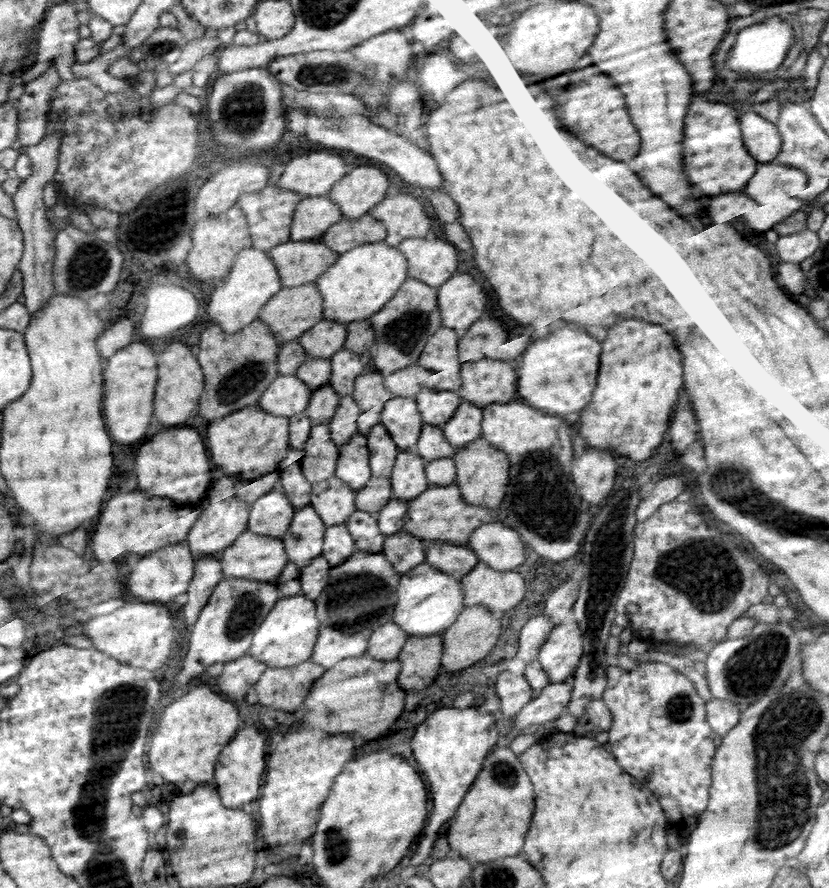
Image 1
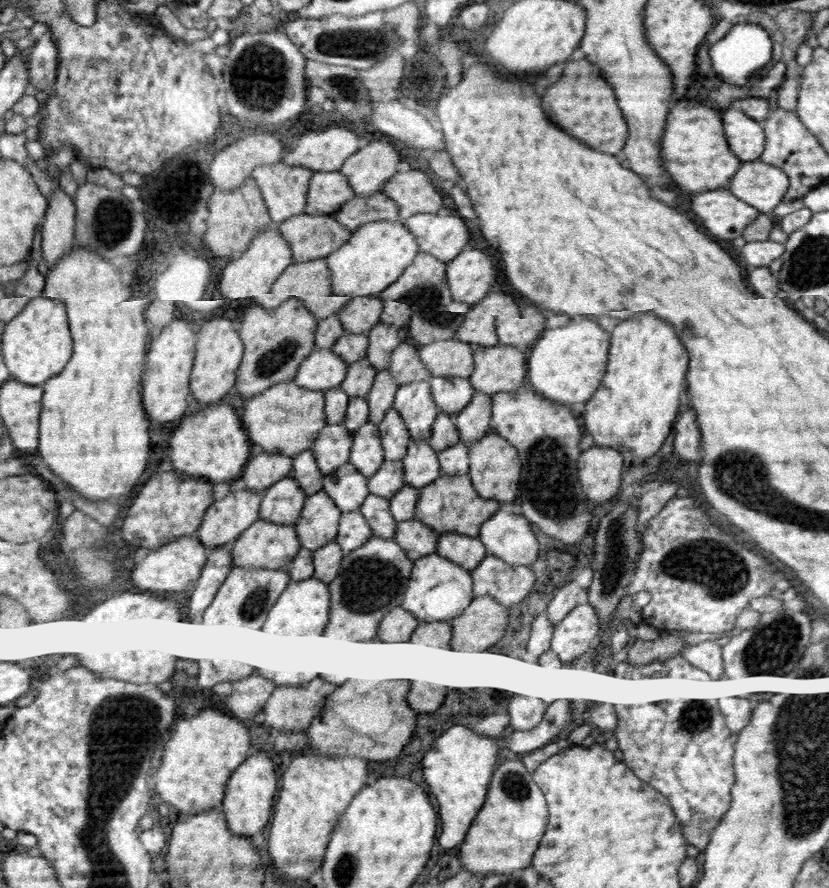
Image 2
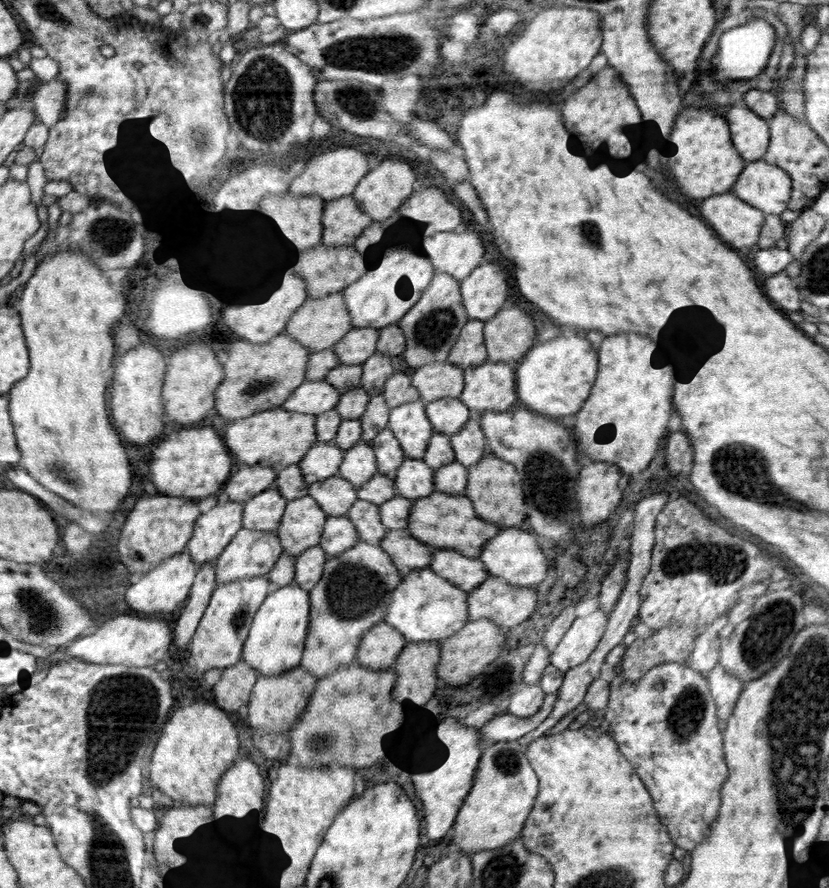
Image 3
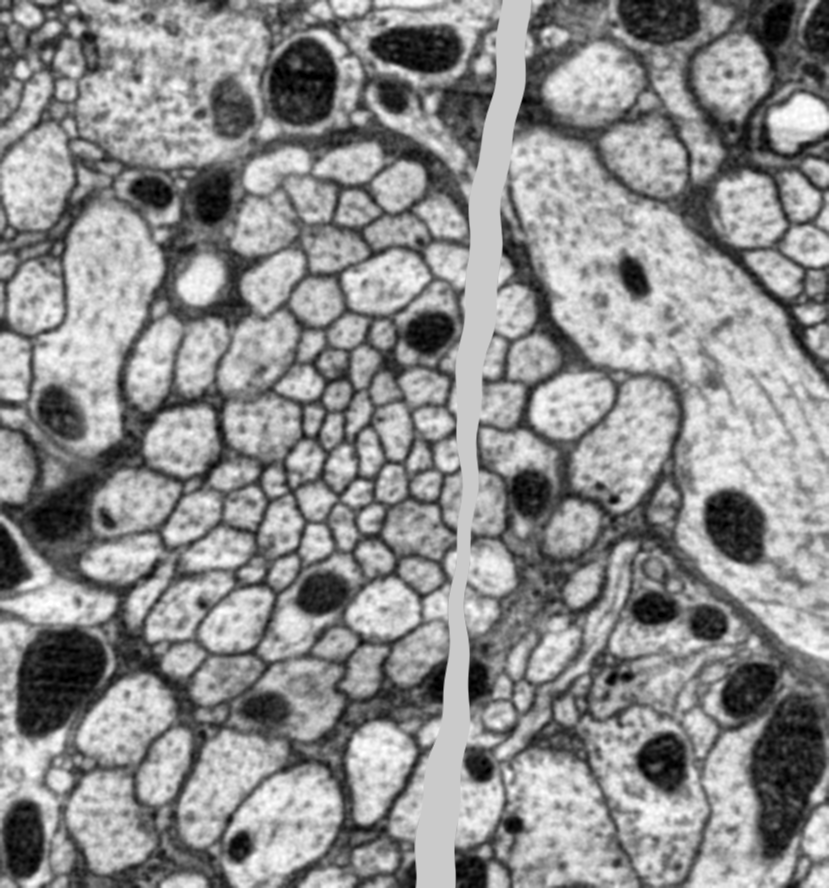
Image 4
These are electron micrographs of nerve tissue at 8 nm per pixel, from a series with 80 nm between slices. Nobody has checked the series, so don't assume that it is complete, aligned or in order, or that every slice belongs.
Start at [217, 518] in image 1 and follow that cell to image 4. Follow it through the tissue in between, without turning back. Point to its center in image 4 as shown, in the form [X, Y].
[198, 514]

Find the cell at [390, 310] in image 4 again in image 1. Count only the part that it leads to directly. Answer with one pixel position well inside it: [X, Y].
[364, 280]

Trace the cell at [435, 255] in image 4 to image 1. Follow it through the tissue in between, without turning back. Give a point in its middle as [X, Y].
[433, 261]

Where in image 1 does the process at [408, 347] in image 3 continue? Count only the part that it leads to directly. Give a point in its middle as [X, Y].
[403, 328]

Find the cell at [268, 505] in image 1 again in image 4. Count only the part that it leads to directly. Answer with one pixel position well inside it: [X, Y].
[246, 508]

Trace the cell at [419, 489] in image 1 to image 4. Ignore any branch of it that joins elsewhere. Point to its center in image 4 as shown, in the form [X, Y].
[391, 487]

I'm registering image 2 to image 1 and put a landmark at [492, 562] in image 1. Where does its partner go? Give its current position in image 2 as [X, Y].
[503, 550]

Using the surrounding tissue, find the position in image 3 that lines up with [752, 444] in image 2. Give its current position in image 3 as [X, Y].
[749, 442]

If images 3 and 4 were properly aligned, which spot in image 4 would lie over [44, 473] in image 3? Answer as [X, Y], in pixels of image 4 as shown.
[42, 416]

